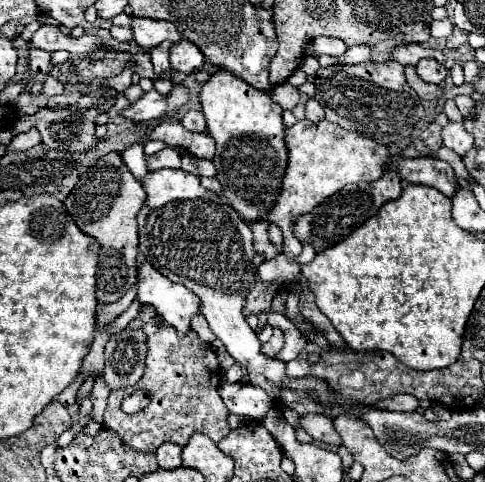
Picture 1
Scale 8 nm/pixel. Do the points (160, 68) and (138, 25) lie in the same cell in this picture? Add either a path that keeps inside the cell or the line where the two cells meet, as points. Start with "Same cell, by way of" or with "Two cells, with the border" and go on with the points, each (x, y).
Two cells, with the border (150, 52), (151, 49), (154, 49), (157, 45), (160, 45), (161, 43), (163, 43), (163, 41), (170, 41), (172, 44)

